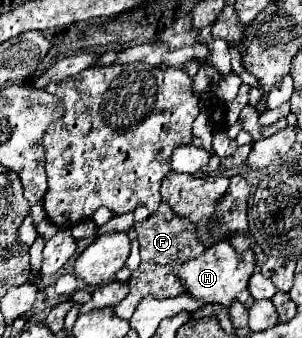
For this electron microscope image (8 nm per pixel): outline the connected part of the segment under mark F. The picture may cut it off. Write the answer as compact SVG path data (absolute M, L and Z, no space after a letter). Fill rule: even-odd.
M166 202L160 204L159 208L150 213L144 205L138 205L134 211L134 225L137 232L137 240L141 244L141 264L137 270L133 270L133 276L129 280L131 292L125 300L121 300L113 310L117 316L129 320L131 314L135 312L137 304L151 294L153 298L171 298L181 292L181 282L177 280L179 268L191 260L197 258L205 250L205 246L197 240L193 224L189 220L181 220Z

